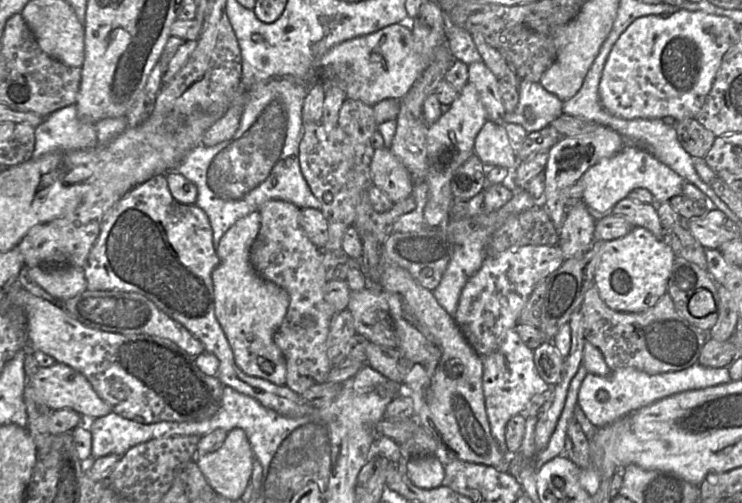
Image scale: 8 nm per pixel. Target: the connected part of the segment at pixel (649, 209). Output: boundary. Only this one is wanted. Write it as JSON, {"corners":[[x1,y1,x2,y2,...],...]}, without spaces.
{"corners":[[627,196,615,204,610,213,622,216,633,226,644,227,656,237,664,239,664,230,661,226,656,206,656,204,638,202]]}

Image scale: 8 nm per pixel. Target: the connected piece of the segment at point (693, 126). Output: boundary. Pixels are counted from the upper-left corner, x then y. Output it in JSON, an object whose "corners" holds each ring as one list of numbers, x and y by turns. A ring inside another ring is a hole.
{"corners":[[696,118,677,121,675,130,682,147,692,157,704,159,716,138,713,132,706,129]]}

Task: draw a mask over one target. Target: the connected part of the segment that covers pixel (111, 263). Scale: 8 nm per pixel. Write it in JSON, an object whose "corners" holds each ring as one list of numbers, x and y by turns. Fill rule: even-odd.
{"corners":[[161,174,133,187,109,210,88,255,84,275,87,289,120,290,141,294,182,324,203,343,206,351,217,356,217,377,224,386,250,396,264,407,286,417,300,418,310,414,316,408,302,402,300,395,286,385,279,386,265,379,249,376,235,363,233,351,215,315,212,272,217,264,218,256,213,245,212,228,206,213,195,204,185,205,177,202,169,191,166,174]]}

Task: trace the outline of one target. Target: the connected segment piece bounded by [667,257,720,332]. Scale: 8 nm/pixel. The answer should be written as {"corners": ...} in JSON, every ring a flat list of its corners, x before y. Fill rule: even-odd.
{"corners":[[675,257,668,280,667,294,670,295,676,311,684,319,698,329,709,332,718,318,720,299,717,292,717,285,707,270,701,269,695,263],[702,289,710,291,717,305,717,310,705,317,697,318,690,314,688,303,690,298]]}

